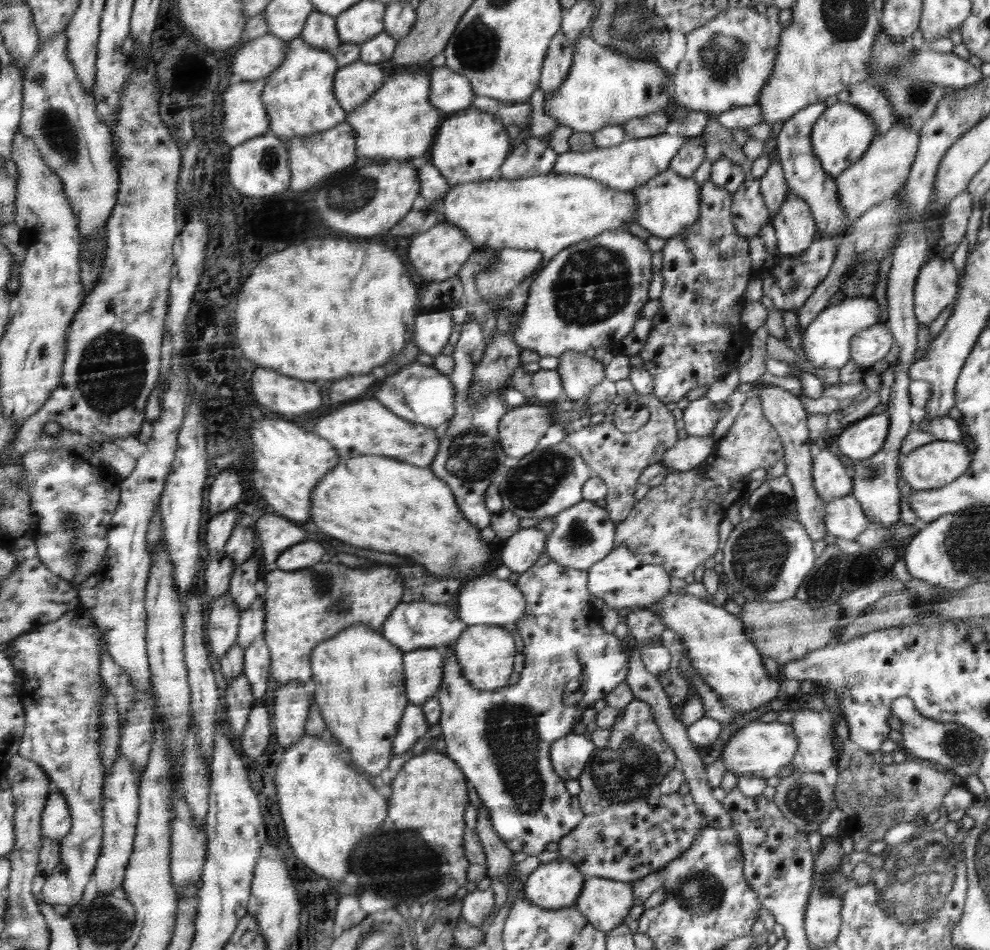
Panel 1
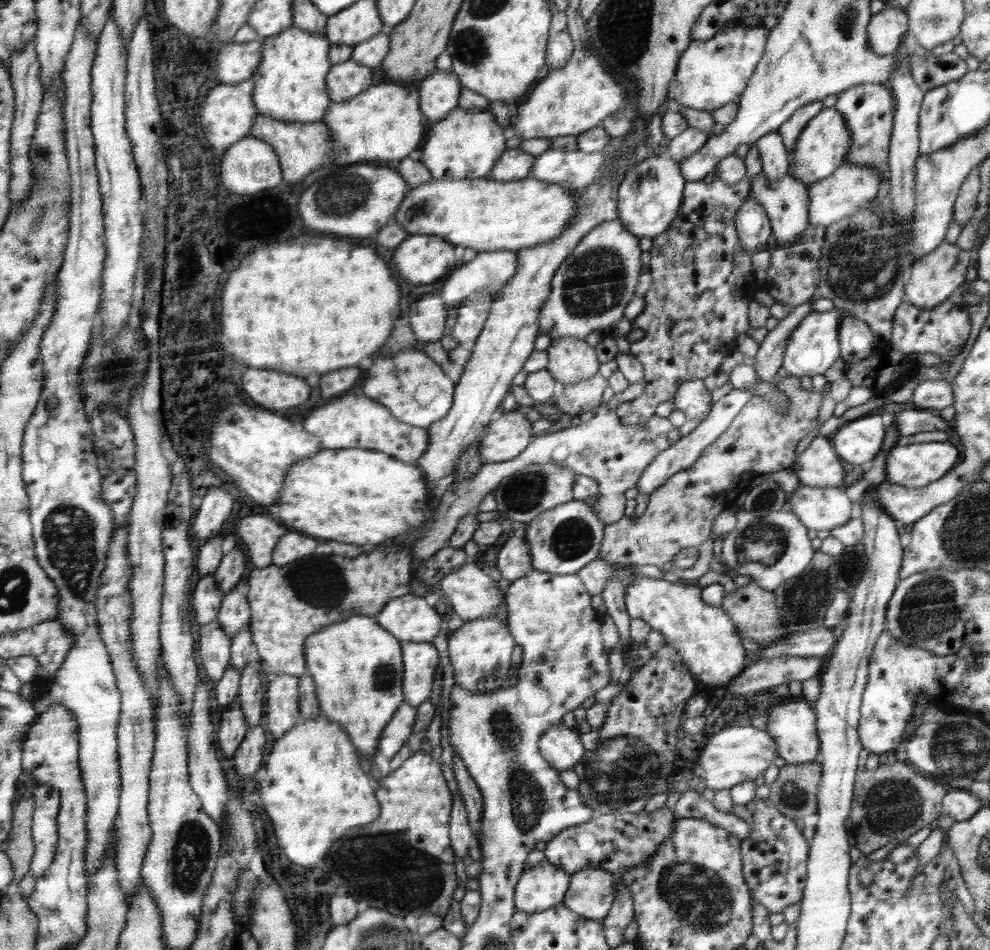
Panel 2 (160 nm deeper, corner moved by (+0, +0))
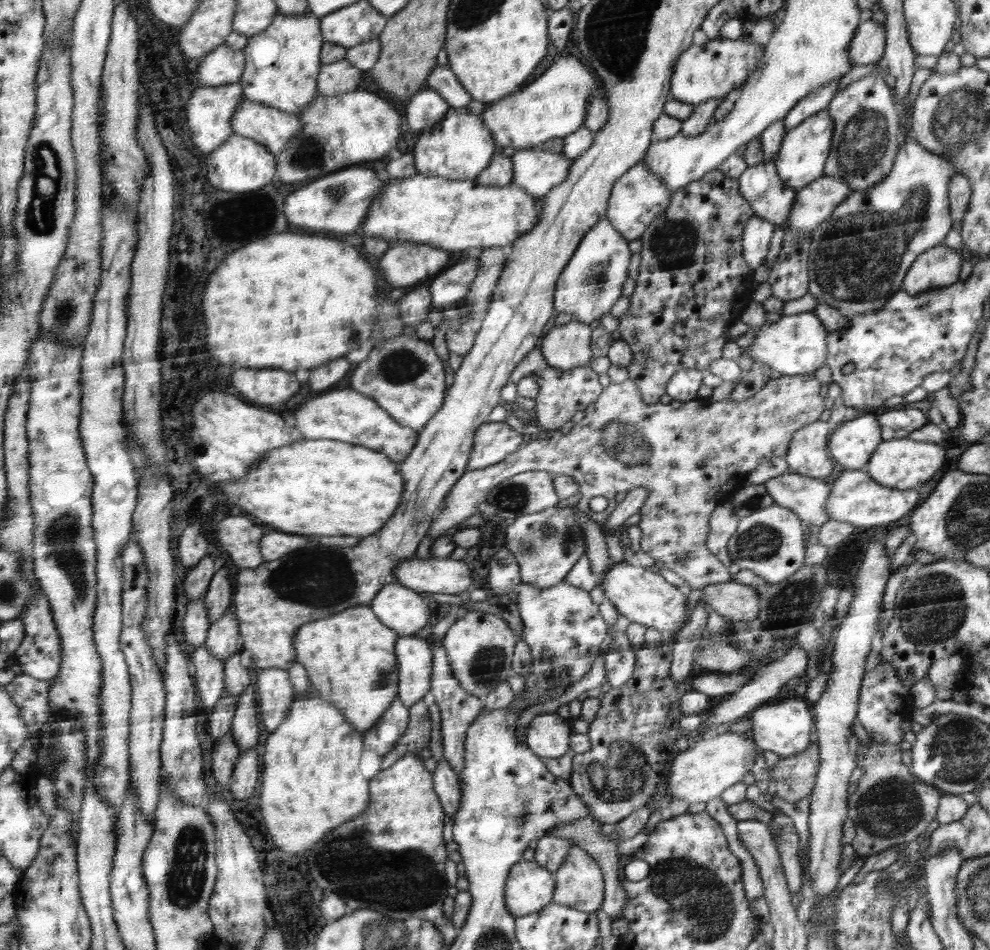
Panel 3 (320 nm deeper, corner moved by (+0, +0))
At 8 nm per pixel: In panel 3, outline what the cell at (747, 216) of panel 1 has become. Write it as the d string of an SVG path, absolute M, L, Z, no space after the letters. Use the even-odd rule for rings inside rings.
M754 216L750 218L744 231L745 259L750 268L756 270L765 263L769 251L772 235L777 229L769 220Z

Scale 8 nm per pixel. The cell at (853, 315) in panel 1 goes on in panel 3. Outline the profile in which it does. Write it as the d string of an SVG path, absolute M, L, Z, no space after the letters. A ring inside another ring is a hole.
M812 311L790 316L781 315L778 321L764 324L751 345L747 349L742 349L741 353L752 359L754 363L768 365L772 369L774 378L814 373L826 364L829 358L829 333Z

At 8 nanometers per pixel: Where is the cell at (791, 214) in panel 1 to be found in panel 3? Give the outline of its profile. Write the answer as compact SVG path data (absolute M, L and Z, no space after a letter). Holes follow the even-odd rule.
M772 161L747 167L740 176L740 193L751 203L756 216L769 220L777 228L786 228L786 219L790 216L790 209L794 206L796 190L781 181Z

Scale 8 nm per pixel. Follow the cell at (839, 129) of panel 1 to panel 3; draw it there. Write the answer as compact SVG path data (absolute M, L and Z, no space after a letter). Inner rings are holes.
M826 108L790 129L784 135L780 150L773 160L781 181L797 191L822 177L825 160L828 158L832 144L832 135L833 122Z

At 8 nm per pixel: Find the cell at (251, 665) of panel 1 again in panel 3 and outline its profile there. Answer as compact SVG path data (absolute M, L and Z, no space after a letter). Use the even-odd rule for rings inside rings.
M250 684L237 701L237 708L231 731L237 740L240 752L248 751L258 744L258 706L256 706L256 685Z

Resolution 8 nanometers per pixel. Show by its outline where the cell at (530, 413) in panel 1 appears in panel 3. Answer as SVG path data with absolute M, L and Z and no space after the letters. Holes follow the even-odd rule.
M490 421L478 428L469 458L469 470L485 469L516 453L522 436L506 422Z

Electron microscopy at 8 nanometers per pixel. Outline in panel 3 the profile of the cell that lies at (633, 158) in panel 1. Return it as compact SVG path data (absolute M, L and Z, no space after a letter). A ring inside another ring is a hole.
M540 148L520 149L511 156L514 162L512 182L525 187L534 198L550 193L556 186L566 182L573 159L563 153Z

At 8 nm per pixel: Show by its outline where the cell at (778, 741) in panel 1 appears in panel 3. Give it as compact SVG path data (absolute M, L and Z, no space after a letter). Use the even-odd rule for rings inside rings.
M710 734L708 737L690 745L685 751L678 753L673 764L673 773L668 777L668 796L692 802L708 802L720 797L729 788L743 780L744 776L753 768L756 760L757 740L743 734Z

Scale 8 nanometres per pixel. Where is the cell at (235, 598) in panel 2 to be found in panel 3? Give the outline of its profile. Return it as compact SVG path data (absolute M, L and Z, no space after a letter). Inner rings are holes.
M226 613L210 625L205 646L217 658L228 660L235 654L236 641L240 634L240 621L235 613Z

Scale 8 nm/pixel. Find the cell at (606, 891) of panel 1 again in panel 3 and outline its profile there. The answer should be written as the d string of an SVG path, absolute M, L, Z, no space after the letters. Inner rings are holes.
M578 846L572 848L566 862L556 869L556 890L552 904L596 913L605 898L605 879L596 860Z

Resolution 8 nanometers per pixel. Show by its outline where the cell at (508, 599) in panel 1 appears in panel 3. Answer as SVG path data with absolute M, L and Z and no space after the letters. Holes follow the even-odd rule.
M410 557L396 568L398 583L418 593L461 595L472 584L472 571L461 560L449 557Z

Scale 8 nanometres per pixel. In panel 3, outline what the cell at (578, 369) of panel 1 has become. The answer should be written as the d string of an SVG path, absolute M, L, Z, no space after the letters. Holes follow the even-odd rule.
M576 320L550 329L540 346L545 365L562 372L589 365L593 361L591 331L589 324Z

